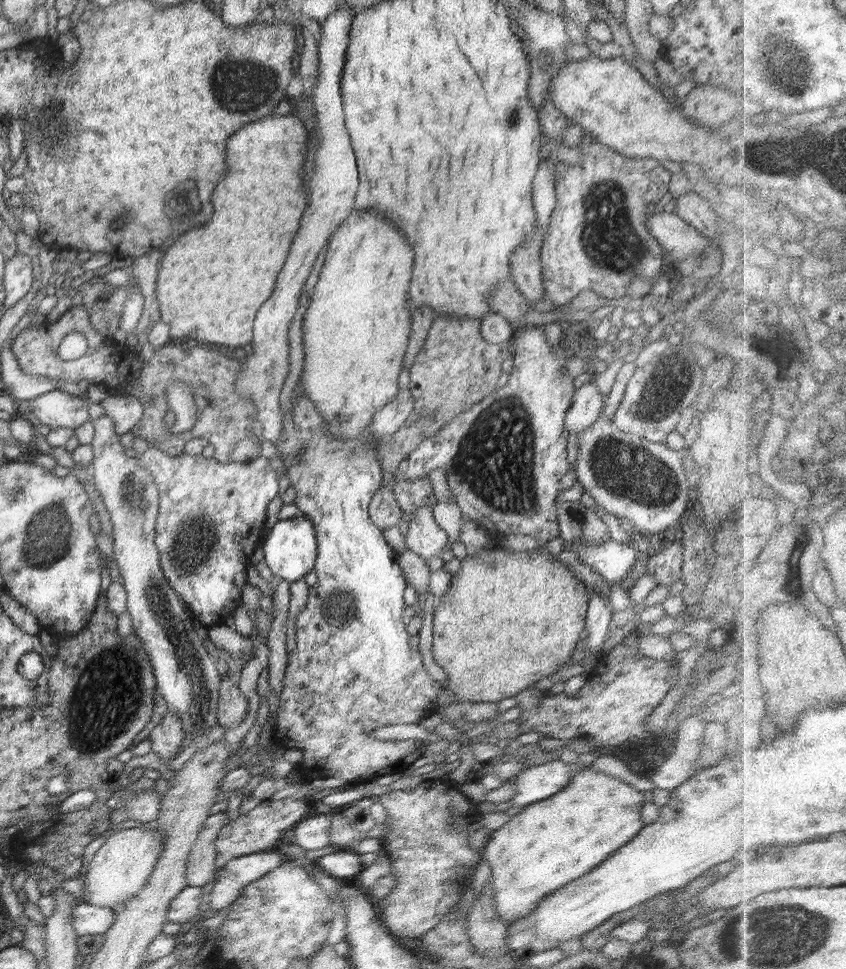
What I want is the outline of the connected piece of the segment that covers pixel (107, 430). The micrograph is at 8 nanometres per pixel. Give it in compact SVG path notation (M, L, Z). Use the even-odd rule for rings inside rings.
M102 416L90 421L94 425L95 434L92 440L92 453L94 460L90 465L93 472L96 490L100 492L103 503L110 513L110 522L113 524L112 548L113 560L116 560L120 574L124 580L124 589L127 594L127 614L132 616L132 632L144 643L144 649L150 655L150 665L158 684L157 692L162 694L168 711L174 712L184 726L184 732L197 743L196 749L202 751L211 746L208 739L208 730L217 724L216 712L218 710L218 688L222 682L222 675L218 671L217 660L214 654L208 653L201 638L192 627L192 622L187 622L187 615L180 603L180 595L172 589L168 579L162 573L160 565L160 552L154 543L156 536L156 518L160 494L154 476L148 469L143 468L135 459L128 457L120 443L120 435L116 434L116 426L108 416Z

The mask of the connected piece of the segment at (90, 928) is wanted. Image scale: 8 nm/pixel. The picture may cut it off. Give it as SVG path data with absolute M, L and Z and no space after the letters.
M79 902L72 910L72 924L78 936L104 934L114 923L114 917L116 916L112 909L99 908L83 902Z

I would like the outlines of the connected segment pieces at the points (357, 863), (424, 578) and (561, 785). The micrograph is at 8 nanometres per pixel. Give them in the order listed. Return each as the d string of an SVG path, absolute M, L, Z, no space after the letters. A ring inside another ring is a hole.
M347 849L326 854L316 859L314 863L334 879L347 881L353 881L364 868L360 855Z
M408 548L398 557L398 565L406 577L406 582L415 589L418 596L418 609L416 615L424 618L424 604L428 593L430 568L427 560L420 557L418 554L411 552Z
M559 760L526 767L517 778L510 780L517 791L511 800L514 805L525 807L551 798L570 784L577 771L575 763L564 764Z

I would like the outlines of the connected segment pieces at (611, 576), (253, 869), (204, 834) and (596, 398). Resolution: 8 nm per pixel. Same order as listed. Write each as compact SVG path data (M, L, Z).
M611 538L598 546L576 544L576 548L571 548L571 550L578 553L583 564L598 571L609 583L620 583L624 580L626 574L634 566L636 558L639 558L636 550L629 544L622 544Z
M260 851L249 855L240 856L238 858L229 858L228 863L222 867L218 873L218 879L212 884L212 890L208 894L208 904L210 909L222 911L229 908L242 894L242 891L248 885L251 885L255 880L272 872L274 868L278 868L286 858L282 858L282 854L278 852Z
M226 812L209 816L199 829L197 838L191 847L186 865L187 887L204 887L216 874L216 846L214 840L224 827Z
M593 380L578 388L572 398L565 417L565 429L569 434L590 429L601 418L606 399Z

